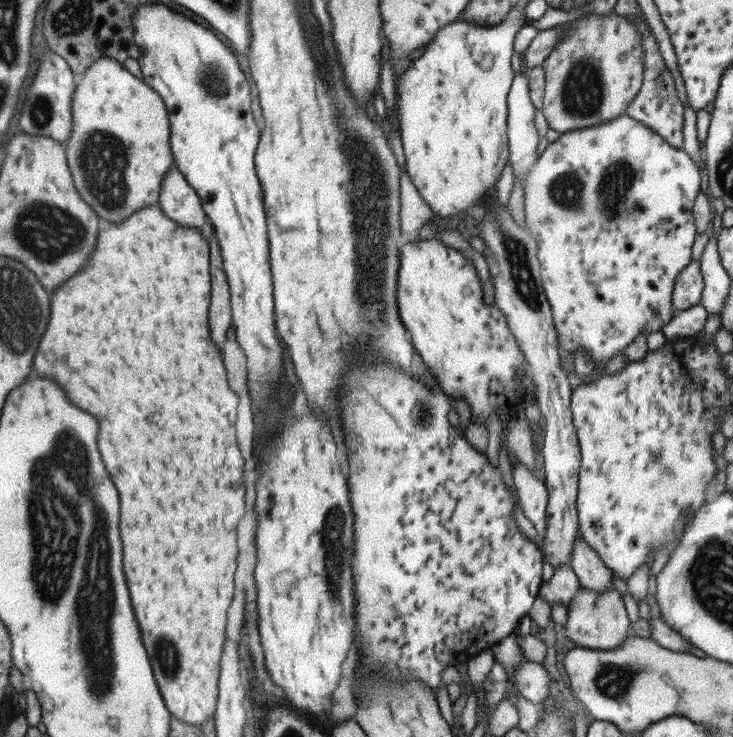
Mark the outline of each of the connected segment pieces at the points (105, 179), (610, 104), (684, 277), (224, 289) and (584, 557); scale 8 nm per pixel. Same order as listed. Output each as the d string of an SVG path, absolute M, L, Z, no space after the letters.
M109 57L95 60L81 75L75 76L70 102L69 140L65 140L66 165L75 190L103 222L121 222L132 212L158 204L161 179L173 166L169 146L169 123L161 97L143 80L131 76Z
M609 13L609 15L581 15L575 22L567 23L569 29L563 31L563 37L561 41L557 43L553 50L549 53L549 56L545 58L545 61L540 65L544 73L544 93L543 104L541 114L544 116L545 122L550 130L555 132L565 133L573 130L579 130L580 128L595 126L605 121L617 118L619 115L624 114L625 107L631 102L631 99L638 93L641 86L641 80L643 80L643 68L645 64L644 50L641 47L641 35L637 33L637 27L633 23L629 23L629 20L625 17L617 16L617 14Z
M692 260L675 277L671 299L673 308L676 311L682 311L698 304L703 287L703 280L700 280L700 264Z
M209 238L209 277L210 277L210 301L209 301L209 334L217 350L224 348L226 332L232 324L230 294L228 282L223 272L222 258L215 238Z
M580 533L578 537L573 542L569 562L580 586L588 588L594 593L602 593L607 587L613 587L611 570L601 562L598 554L587 546L587 542L581 538Z

